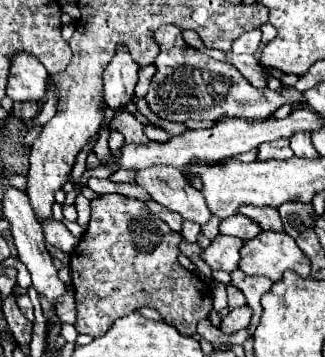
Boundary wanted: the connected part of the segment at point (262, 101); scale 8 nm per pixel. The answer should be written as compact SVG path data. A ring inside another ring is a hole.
M169 24L159 28L155 40L161 48L155 58L157 72L151 80L145 100L151 110L165 120L185 122L185 120L223 120L223 118L269 118L283 104L303 104L303 92L297 88L283 86L281 90L257 90L253 88L237 68L231 64L213 60L203 50L189 46L183 38L183 30Z

